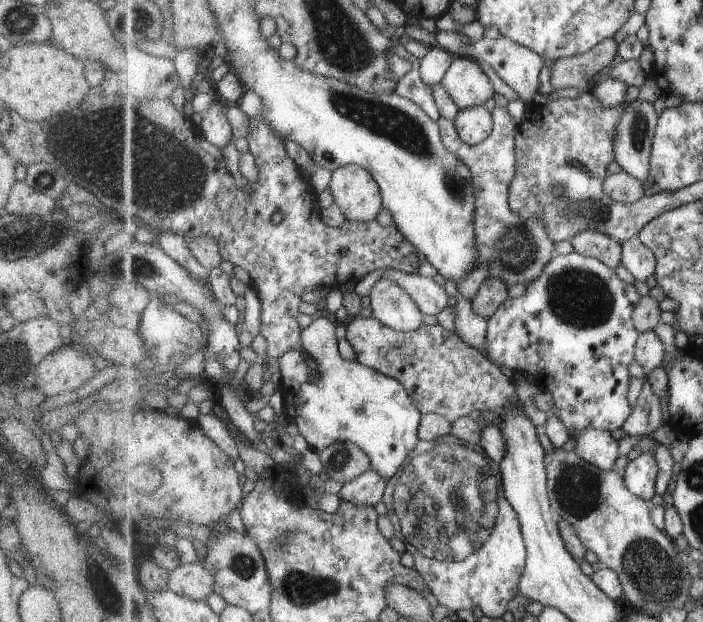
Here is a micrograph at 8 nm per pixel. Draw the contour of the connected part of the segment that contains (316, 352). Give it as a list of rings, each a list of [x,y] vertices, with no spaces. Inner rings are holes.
[[[316,315],[311,324],[301,332],[301,348],[289,350],[279,358],[282,374],[279,388],[283,395],[283,412],[286,423],[294,422],[299,433],[305,437],[306,442],[315,450],[323,450],[335,442],[353,442],[371,456],[372,468],[381,476],[393,478],[395,472],[403,466],[403,460],[411,454],[411,450],[419,445],[419,426],[423,413],[415,406],[407,389],[399,380],[387,376],[374,368],[365,366],[359,361],[344,360],[339,354],[339,342],[335,336],[338,321],[331,322],[329,318]],[[307,362],[317,364],[317,380],[311,380],[311,366]]]

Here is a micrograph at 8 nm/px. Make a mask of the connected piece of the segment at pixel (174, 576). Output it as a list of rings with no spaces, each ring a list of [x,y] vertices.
[[[181,563],[171,571],[169,589],[185,598],[207,602],[207,597],[214,592],[215,576],[203,563]]]

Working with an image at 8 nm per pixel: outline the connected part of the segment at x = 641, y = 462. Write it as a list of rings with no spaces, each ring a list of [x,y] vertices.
[[[641,453],[628,463],[624,472],[625,482],[633,494],[648,501],[657,495],[659,465],[653,454]]]

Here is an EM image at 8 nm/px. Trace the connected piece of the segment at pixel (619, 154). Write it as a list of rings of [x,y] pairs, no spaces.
[[[636,99],[625,110],[615,138],[615,161],[621,168],[645,183],[658,125],[653,102]]]

